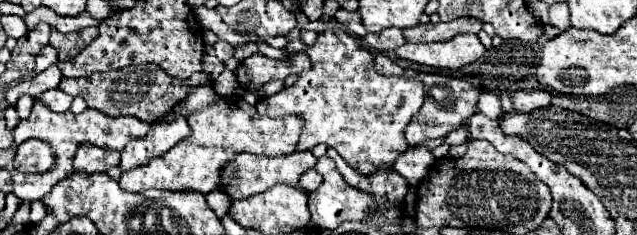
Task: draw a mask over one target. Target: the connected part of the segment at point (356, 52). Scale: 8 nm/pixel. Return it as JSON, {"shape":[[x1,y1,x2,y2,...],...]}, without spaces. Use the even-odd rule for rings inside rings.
{"shape":[[342,29,334,31,324,31,318,35,316,43,306,49,306,55,312,61,310,73,300,73,298,81,282,89,270,97,262,97,256,105,260,115,268,117,282,117,288,113,298,113,304,117,306,125,298,141,298,151,312,149,318,143,326,143,338,151,338,155,354,169,362,171,364,175,370,175,378,167,388,167,392,169,392,163,398,159,398,155,406,149,406,139,404,139,404,127,408,121,416,115,416,111,424,103,424,85,416,79,406,79,406,77,384,77,374,69,374,59,372,53,358,45,358,41,348,35]]}

